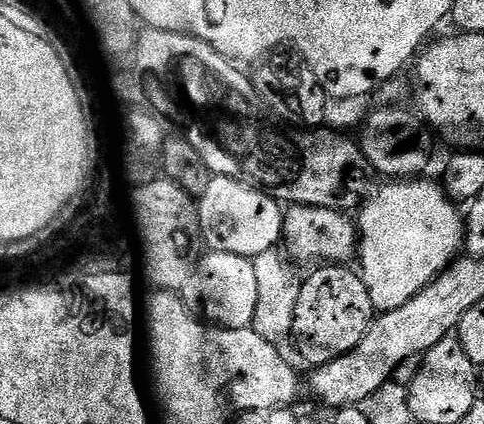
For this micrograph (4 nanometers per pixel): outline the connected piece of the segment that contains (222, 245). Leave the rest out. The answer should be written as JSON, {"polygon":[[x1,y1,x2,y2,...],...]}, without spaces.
{"polygon":[[226,175,213,176,199,197,197,215,201,218,204,242,212,250,223,253,256,257,274,250,285,233,285,211,268,190]]}

